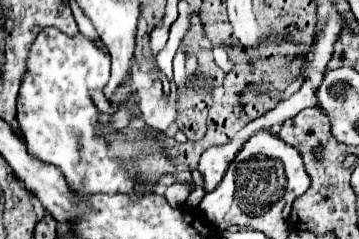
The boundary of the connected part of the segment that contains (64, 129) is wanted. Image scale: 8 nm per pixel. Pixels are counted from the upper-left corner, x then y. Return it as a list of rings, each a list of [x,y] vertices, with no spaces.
[[[56,28],[42,30],[30,48],[28,72],[16,104],[16,118],[28,152],[56,166],[72,192],[80,198],[100,192],[132,192],[134,178],[122,166],[122,160],[112,156],[110,144],[98,136],[100,110],[90,98],[92,90],[104,90],[110,78],[110,56],[82,34],[66,36]]]

